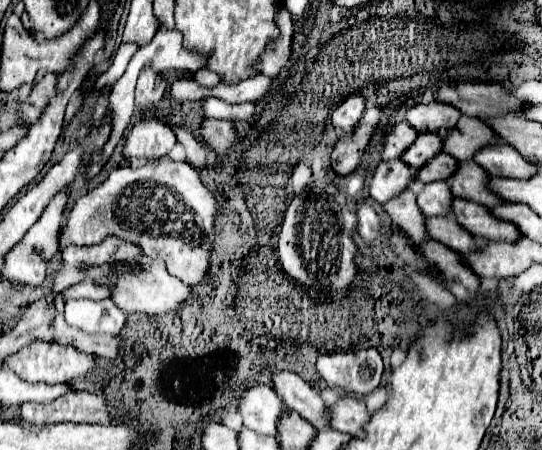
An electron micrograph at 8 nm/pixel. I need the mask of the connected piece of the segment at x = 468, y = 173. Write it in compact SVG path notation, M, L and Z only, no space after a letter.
M474 160L458 162L454 176L450 176L446 182L450 184L452 196L466 196L468 200L474 200L488 208L494 208L494 204L502 204L498 196L486 194L486 172L482 172L482 168L474 164Z

